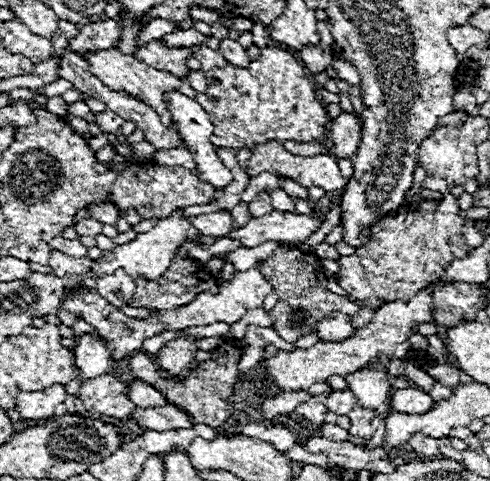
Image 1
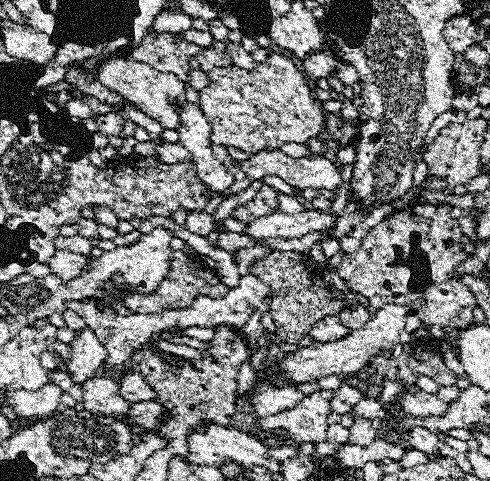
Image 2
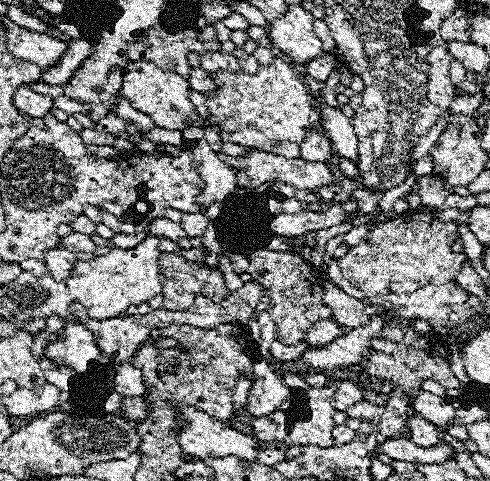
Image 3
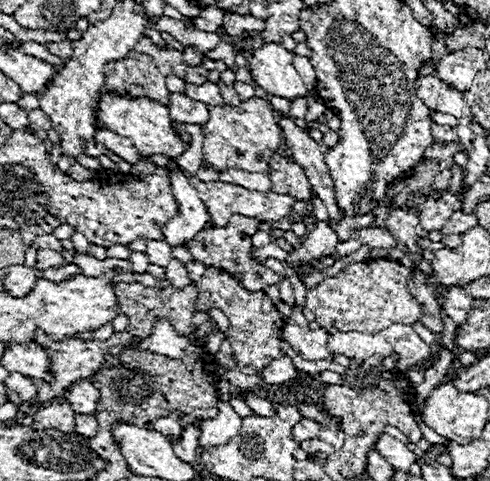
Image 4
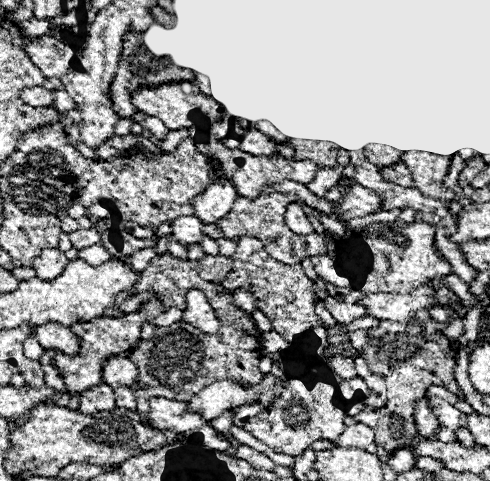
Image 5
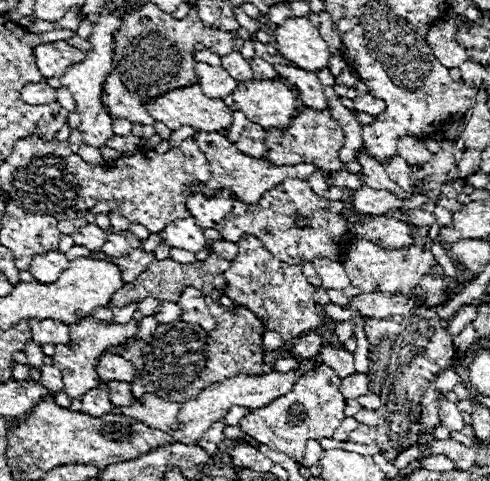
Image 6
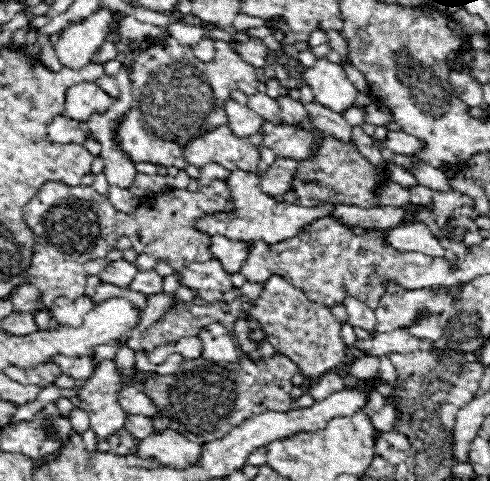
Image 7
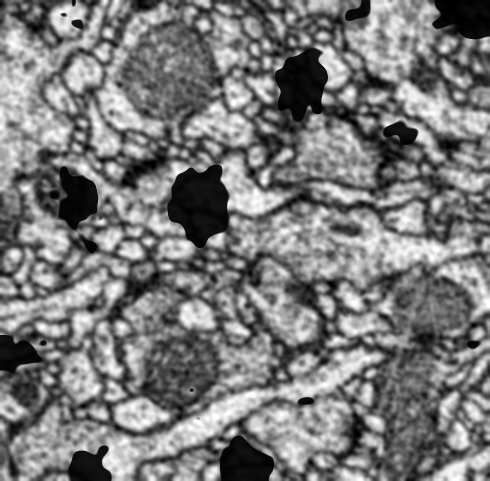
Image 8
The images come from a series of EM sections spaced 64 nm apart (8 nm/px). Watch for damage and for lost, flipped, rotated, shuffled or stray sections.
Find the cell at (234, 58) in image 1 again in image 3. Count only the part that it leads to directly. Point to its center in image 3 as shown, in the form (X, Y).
(247, 60)

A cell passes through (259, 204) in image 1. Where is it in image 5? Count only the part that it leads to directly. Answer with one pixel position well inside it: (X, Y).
(264, 218)

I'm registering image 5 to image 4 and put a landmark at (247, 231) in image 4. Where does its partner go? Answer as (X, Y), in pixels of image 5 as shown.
(277, 199)

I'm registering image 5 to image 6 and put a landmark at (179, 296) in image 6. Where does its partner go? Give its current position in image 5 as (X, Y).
(179, 296)

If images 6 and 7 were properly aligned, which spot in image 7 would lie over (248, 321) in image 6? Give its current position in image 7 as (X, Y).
(275, 359)

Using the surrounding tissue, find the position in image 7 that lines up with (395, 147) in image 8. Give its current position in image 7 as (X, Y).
(404, 166)

